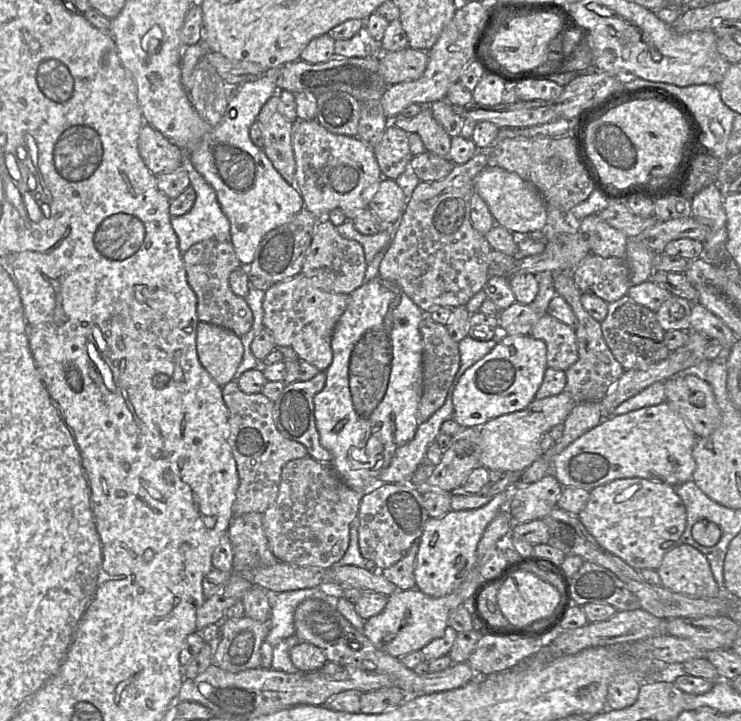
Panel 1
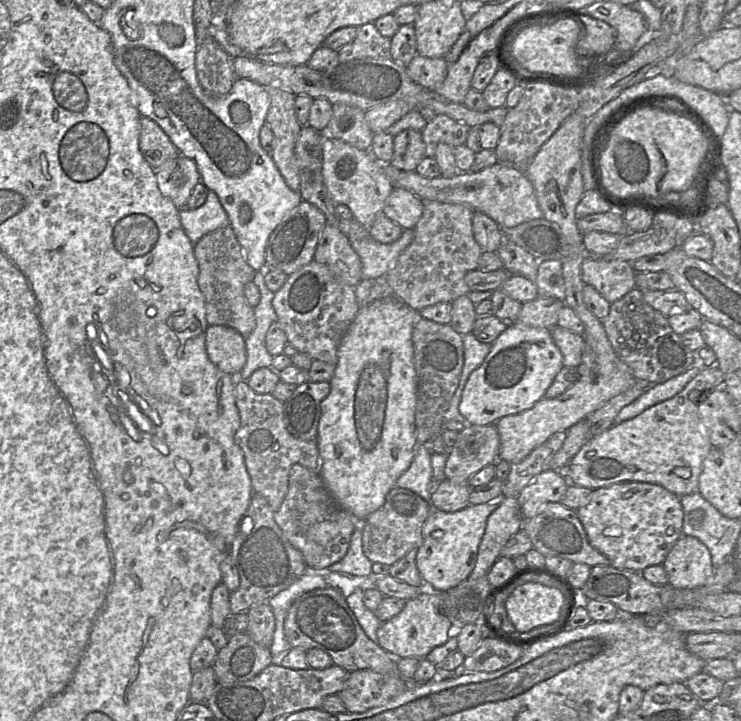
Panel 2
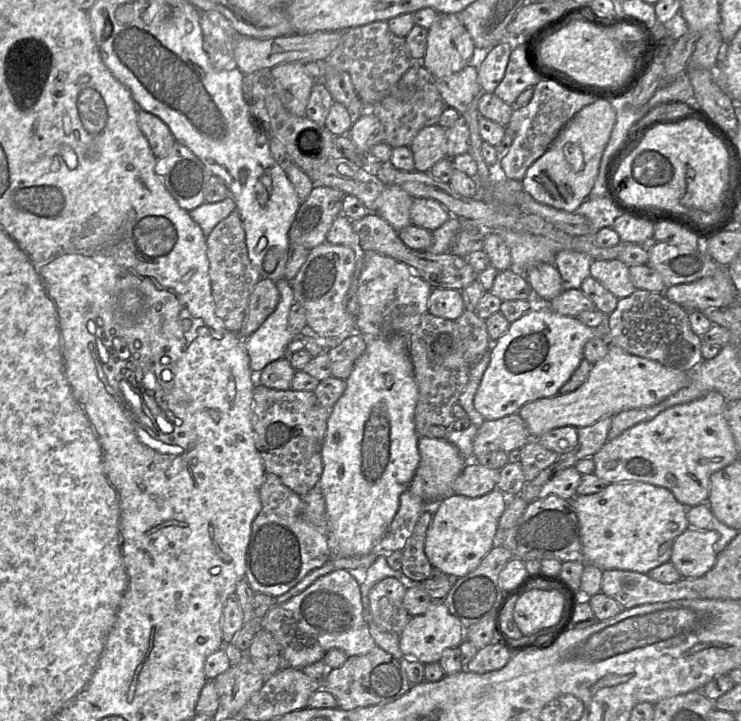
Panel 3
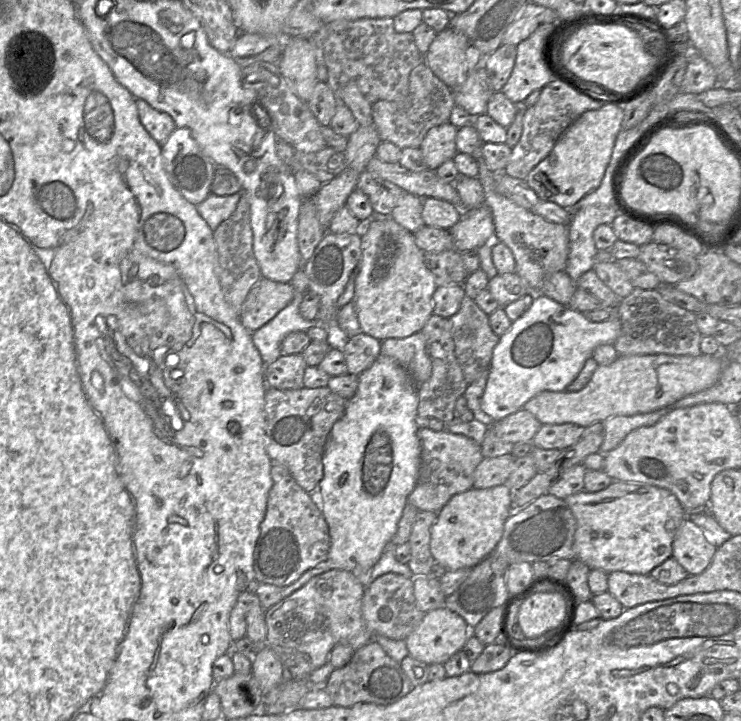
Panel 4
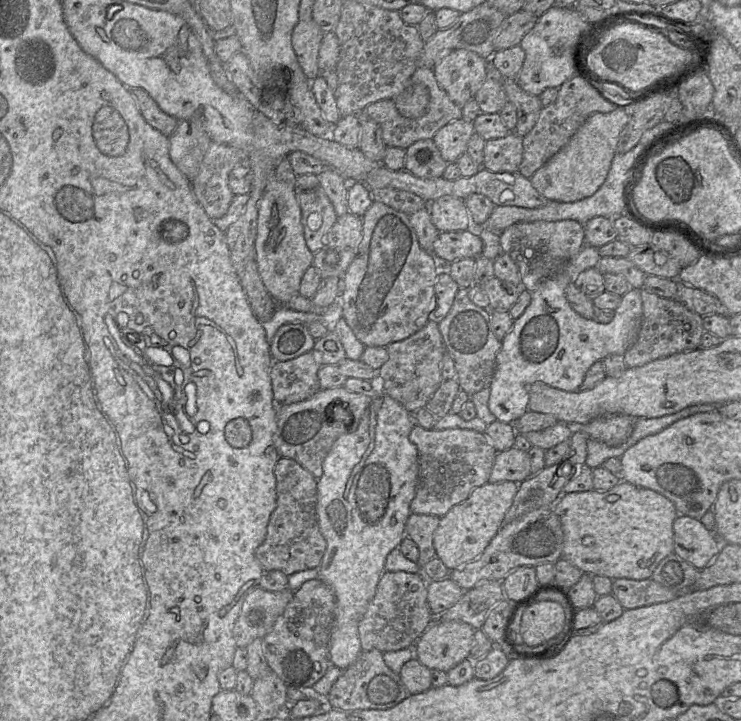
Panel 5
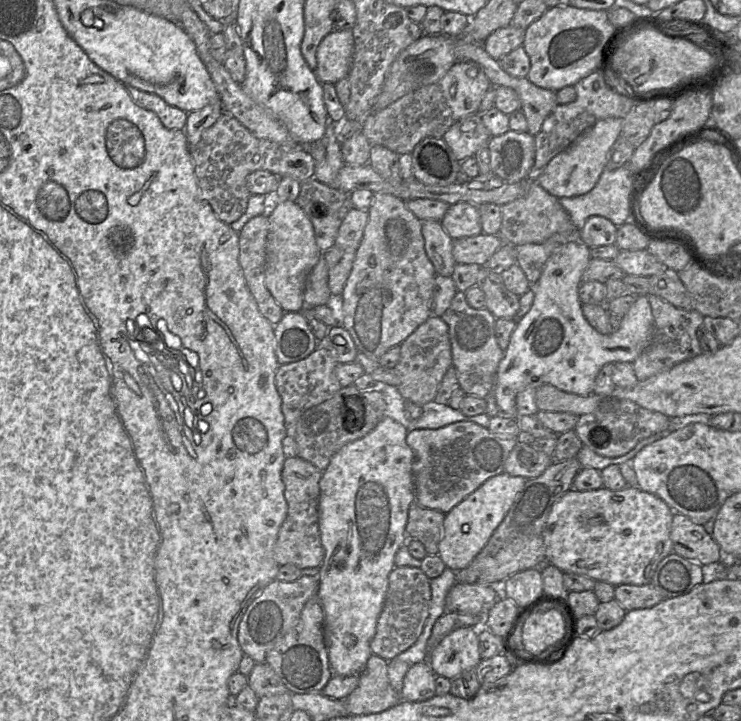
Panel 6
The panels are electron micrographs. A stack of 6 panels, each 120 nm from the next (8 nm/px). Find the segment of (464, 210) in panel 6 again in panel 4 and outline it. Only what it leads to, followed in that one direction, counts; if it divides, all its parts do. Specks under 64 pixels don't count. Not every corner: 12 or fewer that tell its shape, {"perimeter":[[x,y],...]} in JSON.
{"perimeter":[[423,198],[425,226],[449,230],[463,210],[448,201]]}

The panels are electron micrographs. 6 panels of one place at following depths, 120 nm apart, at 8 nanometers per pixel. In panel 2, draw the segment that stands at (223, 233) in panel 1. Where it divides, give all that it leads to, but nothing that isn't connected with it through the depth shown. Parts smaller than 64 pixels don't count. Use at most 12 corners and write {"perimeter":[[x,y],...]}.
{"perimeter":[[217,194],[204,204],[180,209],[182,227],[193,244],[230,224]]}

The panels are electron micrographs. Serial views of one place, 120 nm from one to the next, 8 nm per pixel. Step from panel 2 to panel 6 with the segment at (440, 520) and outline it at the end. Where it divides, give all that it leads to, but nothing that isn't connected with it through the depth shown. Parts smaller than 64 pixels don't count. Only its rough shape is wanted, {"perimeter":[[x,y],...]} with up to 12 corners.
{"perimeter":[[502,472],[445,514],[438,555],[471,564],[527,480]]}

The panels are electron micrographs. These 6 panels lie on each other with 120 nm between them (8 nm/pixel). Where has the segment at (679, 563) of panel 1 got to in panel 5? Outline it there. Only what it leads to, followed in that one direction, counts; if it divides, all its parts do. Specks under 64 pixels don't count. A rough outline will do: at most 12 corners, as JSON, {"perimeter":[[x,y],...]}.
{"perimeter":[[678,515],[673,552],[698,570],[721,540],[700,520]]}

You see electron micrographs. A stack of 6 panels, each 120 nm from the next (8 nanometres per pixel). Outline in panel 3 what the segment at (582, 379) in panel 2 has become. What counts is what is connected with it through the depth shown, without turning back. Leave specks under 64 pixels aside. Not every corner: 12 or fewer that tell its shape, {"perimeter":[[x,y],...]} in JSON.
{"perimeter":[[608,352],[572,392],[517,412],[530,439],[653,406],[688,372],[631,354]]}

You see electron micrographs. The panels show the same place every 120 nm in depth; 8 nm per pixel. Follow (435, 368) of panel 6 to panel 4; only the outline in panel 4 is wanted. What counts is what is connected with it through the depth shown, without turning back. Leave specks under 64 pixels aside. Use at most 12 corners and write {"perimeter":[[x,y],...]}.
{"perimeter":[[423,333],[381,342],[381,353],[402,366],[416,387],[432,362]]}

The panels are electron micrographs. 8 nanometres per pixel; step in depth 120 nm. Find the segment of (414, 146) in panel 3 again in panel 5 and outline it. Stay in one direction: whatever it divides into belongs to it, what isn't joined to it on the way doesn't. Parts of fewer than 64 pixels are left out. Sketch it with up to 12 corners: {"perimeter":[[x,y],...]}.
{"perimeter":[[458,119],[432,140],[447,163],[466,153],[473,122]]}

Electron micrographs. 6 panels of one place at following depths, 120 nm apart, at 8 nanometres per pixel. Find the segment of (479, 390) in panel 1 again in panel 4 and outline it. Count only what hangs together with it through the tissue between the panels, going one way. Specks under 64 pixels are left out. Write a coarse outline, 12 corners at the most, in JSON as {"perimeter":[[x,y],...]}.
{"perimeter":[[542,294],[493,349],[494,422],[563,392],[621,334]]}

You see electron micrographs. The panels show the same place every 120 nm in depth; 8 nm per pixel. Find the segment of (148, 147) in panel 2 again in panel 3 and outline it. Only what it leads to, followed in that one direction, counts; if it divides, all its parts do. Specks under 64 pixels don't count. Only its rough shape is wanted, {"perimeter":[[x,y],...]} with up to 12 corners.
{"perimeter":[[138,110],[138,122],[154,156],[167,156],[176,143],[157,116]]}

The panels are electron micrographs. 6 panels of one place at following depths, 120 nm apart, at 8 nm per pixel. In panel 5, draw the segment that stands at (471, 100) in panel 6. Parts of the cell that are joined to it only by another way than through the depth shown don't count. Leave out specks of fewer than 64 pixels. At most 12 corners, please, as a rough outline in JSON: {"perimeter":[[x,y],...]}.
{"perimeter":[[456,49],[432,71],[462,108],[485,82],[487,62]]}

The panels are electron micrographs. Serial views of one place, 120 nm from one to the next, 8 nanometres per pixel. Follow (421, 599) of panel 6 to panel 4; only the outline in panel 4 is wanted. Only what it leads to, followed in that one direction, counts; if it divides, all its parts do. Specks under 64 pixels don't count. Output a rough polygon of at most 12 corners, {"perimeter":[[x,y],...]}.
{"perimeter":[[414,581],[369,582],[362,616],[372,636],[405,640],[425,613]]}

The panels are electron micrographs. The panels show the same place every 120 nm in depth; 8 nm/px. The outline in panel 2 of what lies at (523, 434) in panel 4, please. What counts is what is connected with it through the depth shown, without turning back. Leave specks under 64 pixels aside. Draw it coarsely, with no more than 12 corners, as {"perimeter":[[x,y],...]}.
{"perimeter":[[469,424],[446,453],[445,479],[468,483],[497,462],[495,424]]}

